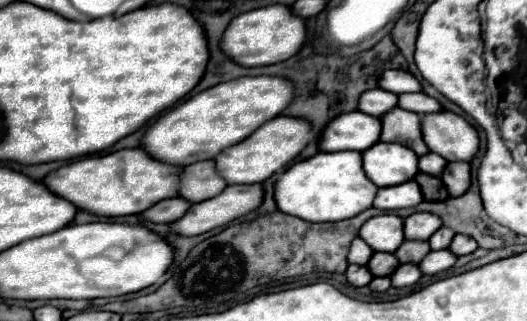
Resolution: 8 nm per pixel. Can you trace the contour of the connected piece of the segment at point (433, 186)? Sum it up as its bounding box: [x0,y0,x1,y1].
[415,174,449,202]

